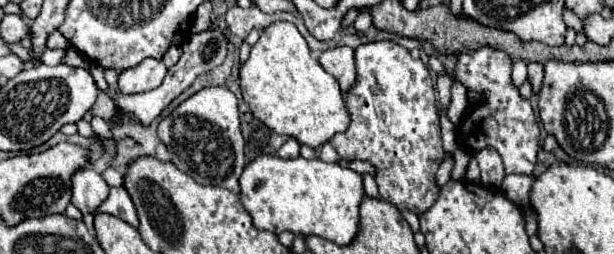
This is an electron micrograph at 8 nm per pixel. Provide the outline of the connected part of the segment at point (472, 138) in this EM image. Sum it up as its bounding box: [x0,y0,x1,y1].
[456,46,540,174]

